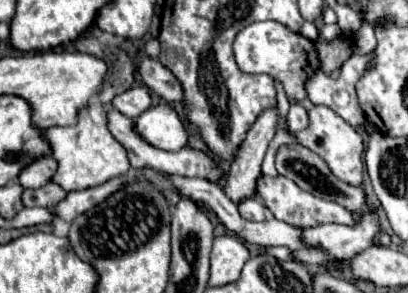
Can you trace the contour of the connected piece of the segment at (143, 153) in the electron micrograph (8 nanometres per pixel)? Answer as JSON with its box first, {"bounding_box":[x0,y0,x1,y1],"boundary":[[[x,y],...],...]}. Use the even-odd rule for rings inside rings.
{"bounding_box":[108,105,224,183],"boundary":[[[108,105],[108,125],[110,125],[110,131],[114,133],[114,137],[126,147],[128,151],[128,157],[130,157],[130,165],[134,169],[154,169],[162,175],[180,175],[180,177],[198,177],[198,179],[206,179],[206,181],[212,181],[212,183],[218,183],[220,177],[224,175],[224,171],[212,161],[212,157],[202,151],[202,149],[192,149],[192,147],[184,147],[176,153],[172,151],[164,151],[164,149],[158,149],[154,145],[150,145],[148,141],[144,141],[136,129],[134,129],[134,121],[122,113],[118,113],[118,109],[114,109],[112,105]]]}

